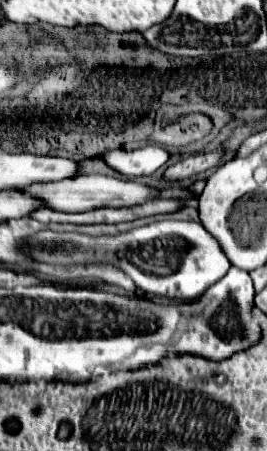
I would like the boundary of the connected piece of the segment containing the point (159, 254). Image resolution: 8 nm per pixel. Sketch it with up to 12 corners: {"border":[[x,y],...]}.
{"border":[[193,221],[99,237],[45,229],[19,253],[113,263],[145,293],[197,299],[231,267]]}

